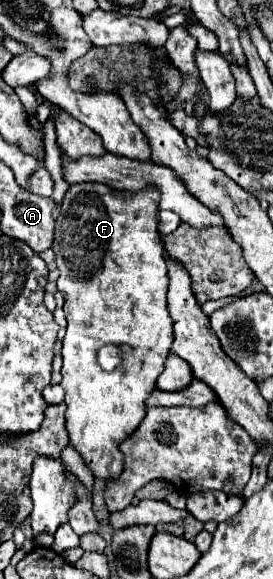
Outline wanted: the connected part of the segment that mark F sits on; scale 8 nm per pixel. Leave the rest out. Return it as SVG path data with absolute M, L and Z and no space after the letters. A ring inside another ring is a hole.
M72 184L64 196L64 202L60 206L60 216L56 218L56 238L54 238L54 254L56 254L56 266L60 270L60 278L58 278L58 290L64 296L64 312L66 312L66 320L68 320L68 332L62 340L62 358L64 358L64 366L62 366L62 388L66 390L66 430L70 436L70 444L76 448L76 452L84 458L84 464L88 466L88 470L92 472L94 478L100 478L102 482L114 482L122 470L124 470L124 454L120 452L120 442L126 440L128 436L134 434L134 430L142 424L144 416L146 416L146 400L150 398L150 394L156 388L156 380L162 374L166 356L170 354L170 346L172 346L172 318L166 310L166 286L168 286L168 276L166 276L166 262L162 258L162 240L160 240L160 232L158 232L158 194L122 194L116 192L112 188L108 188L106 184ZM106 344L114 344L120 348L120 356L122 362L118 368L114 368L112 372L106 372L100 368L98 364L98 350Z

